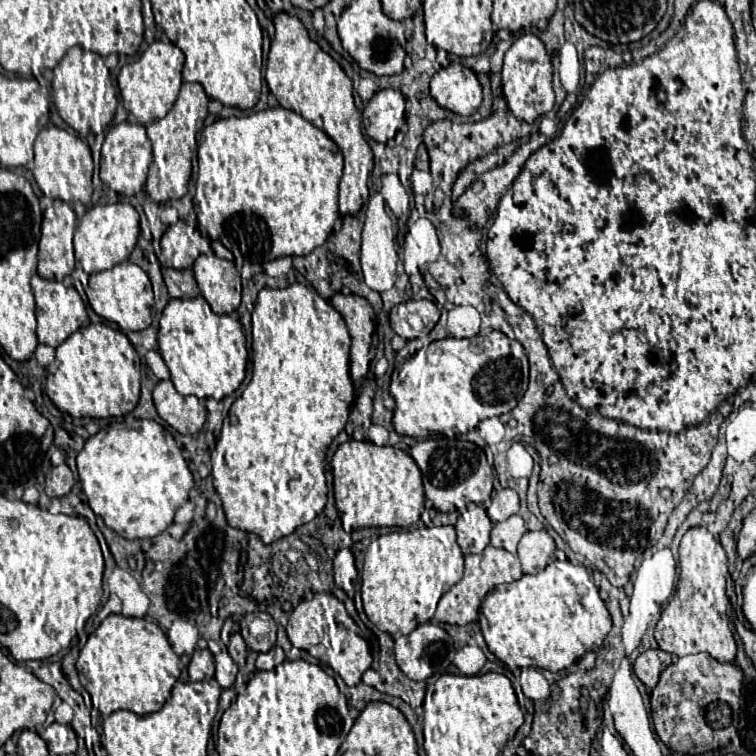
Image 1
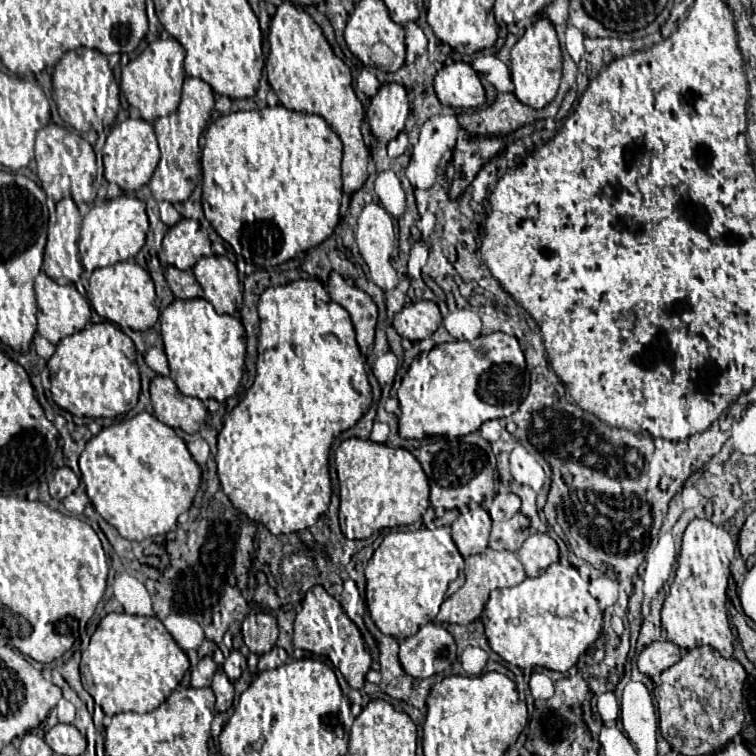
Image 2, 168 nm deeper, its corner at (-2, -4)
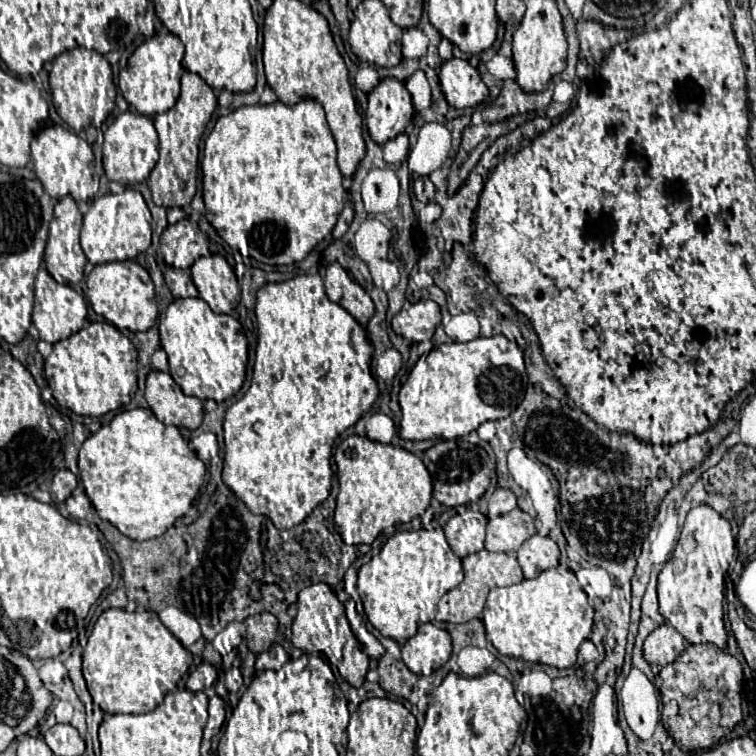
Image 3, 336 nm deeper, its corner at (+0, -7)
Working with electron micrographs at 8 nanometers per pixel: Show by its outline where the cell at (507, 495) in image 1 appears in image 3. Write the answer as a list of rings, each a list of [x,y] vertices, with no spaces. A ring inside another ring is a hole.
[[[498,487],[488,501],[488,517],[494,519],[498,515],[506,515],[512,509],[516,509],[516,495],[510,489]]]

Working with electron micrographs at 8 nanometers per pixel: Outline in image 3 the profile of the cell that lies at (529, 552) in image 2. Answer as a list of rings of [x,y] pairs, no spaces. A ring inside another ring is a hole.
[[[532,535],[518,549],[517,559],[524,571],[524,577],[530,579],[530,577],[540,575],[544,569],[556,567],[560,559],[560,551],[558,551],[558,545],[550,537]]]

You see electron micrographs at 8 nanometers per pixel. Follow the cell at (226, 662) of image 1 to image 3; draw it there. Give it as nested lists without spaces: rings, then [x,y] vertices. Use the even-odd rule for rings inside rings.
[[[214,695],[210,699],[210,705],[208,705],[208,723],[204,727],[204,737],[210,739],[212,735],[216,735],[220,729],[222,729],[222,723],[224,723],[224,717],[226,717],[226,701],[220,697],[220,695]]]

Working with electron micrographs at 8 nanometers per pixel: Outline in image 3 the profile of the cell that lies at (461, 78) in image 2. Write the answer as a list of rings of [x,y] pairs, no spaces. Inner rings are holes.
[[[450,59],[442,65],[440,87],[450,107],[464,109],[476,107],[488,97],[488,89],[482,83],[478,71],[462,59]]]

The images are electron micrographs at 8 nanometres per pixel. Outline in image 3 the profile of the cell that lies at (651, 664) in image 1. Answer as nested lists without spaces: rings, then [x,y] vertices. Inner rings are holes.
[[[668,623],[652,631],[644,641],[644,659],[650,667],[660,669],[672,661],[676,661],[686,649],[686,639]]]

